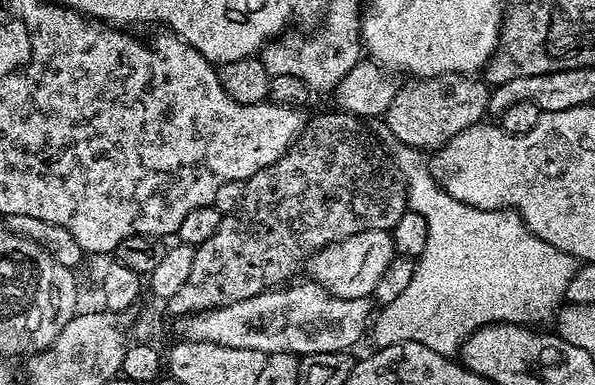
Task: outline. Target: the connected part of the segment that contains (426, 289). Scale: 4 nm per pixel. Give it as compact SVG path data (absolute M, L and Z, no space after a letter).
M423 166L423 168L413 169L409 174L406 173L405 183L407 185L407 207L410 211L421 214L421 218L425 218L425 226L428 227L428 237L425 238L425 246L422 254L415 260L415 269L409 281L409 286L405 286L405 290L402 291L398 298L393 298L393 302L382 305L374 317L373 327L369 332L369 340L371 336L372 345L375 348L393 346L401 340L408 340L409 342L421 342L421 346L429 346L429 350L437 350L437 354L441 354L442 356L454 357L462 349L463 343L479 328L484 328L487 324L543 326L539 324L550 325L554 321L561 305L564 303L569 282L575 276L577 261L574 256L571 256L567 252L557 250L553 246L549 246L549 242L545 242L541 238L533 235L525 226L523 219L516 212L501 208L497 210L481 210L480 208L469 206L465 202L457 202L457 198L453 198L448 192L444 192L439 187L439 183L437 183L435 177L431 174L430 167Z

